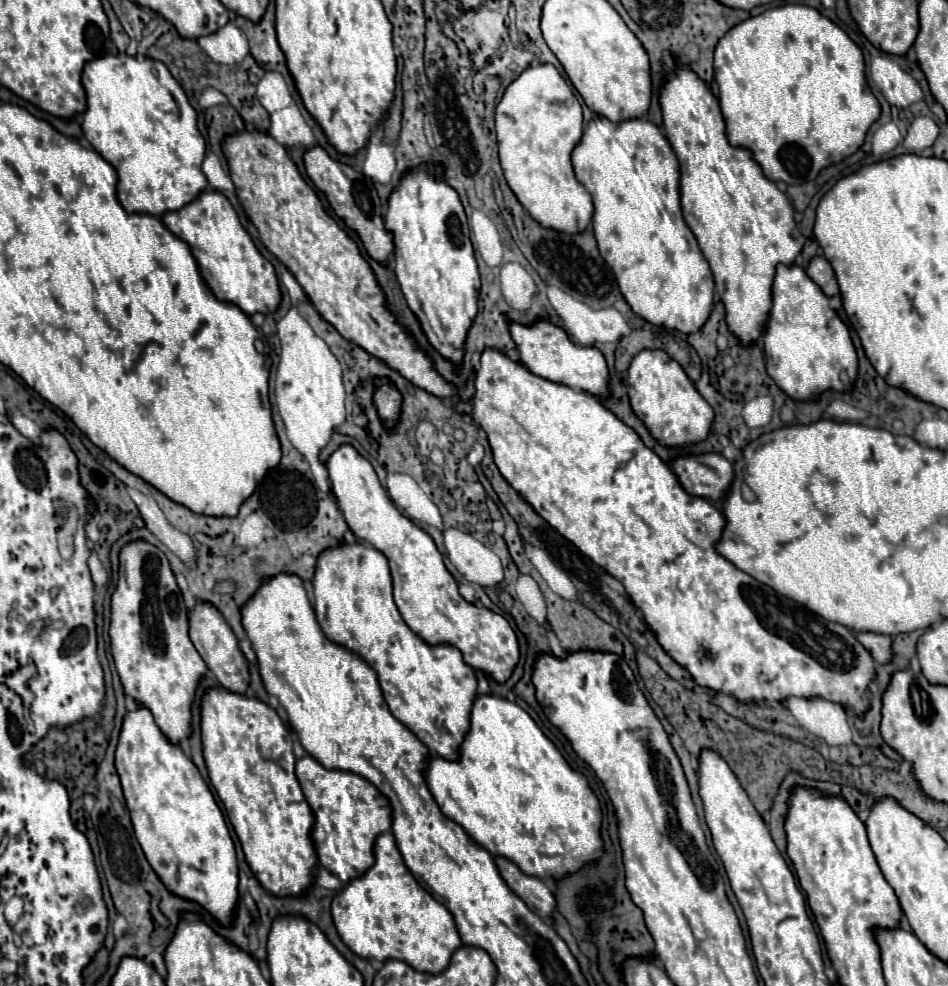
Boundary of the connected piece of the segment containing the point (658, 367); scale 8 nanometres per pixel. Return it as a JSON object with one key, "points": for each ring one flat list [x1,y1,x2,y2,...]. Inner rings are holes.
{"points":[[642,350,638,356,634,356,628,370,626,388,634,414,644,422,658,444,682,448,708,438,714,410,688,380,682,366,664,350]]}

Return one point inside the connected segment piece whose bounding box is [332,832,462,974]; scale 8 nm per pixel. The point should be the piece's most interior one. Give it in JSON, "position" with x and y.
{"position":[386,915]}

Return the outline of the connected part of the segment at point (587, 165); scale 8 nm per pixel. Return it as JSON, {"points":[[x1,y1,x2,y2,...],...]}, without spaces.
{"points":[[594,116,588,124,586,124,586,130,584,130,584,136,580,140,580,144,574,148,572,152,572,164,574,164,574,172,576,172,576,178,582,182,582,186,590,192,592,200,594,200,594,236,598,240,598,248,600,248,600,256,604,258,604,262,614,268,614,276,616,276,616,282,620,286,620,292,622,296,626,298,626,302,630,304,630,308,634,310,634,314,638,314,640,318,644,318,646,322,654,324,654,326,662,326,662,328,668,328,668,330,678,330,678,332,698,332,704,322,708,320,708,314,712,312,712,298,714,298,714,280,712,280,712,272,710,272,710,266,706,262,706,258,702,256,700,248,698,248,698,242,694,238,694,234,690,232,690,228,686,226,684,218,682,218,682,210,680,210,680,164,678,164,678,158,672,150,672,146,668,144,668,140,664,138,662,130,656,128,652,122,648,122,646,118,638,118,638,120,624,120,624,122,610,122,608,118,602,118,602,116]]}

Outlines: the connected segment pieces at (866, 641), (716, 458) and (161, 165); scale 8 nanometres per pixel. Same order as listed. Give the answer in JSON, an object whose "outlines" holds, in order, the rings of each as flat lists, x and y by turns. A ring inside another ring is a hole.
{"outlines":[[[860,632,858,640,864,644,864,648,870,650,872,658,878,664,888,664,892,660,892,638,884,634,874,634,874,632]],[[720,454,678,458,672,468,682,488,698,498,722,500,734,480,734,466]],[[126,54,96,58,86,64,82,84,88,98,88,108,82,118,84,136,92,144,92,148,118,172,118,202,126,212,162,218,166,212,180,210,208,188,208,180,200,170,206,142,196,128,196,116,180,116,182,110,174,100,174,94,164,88,164,84,154,74,154,60,140,60]]]}

